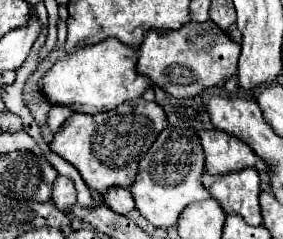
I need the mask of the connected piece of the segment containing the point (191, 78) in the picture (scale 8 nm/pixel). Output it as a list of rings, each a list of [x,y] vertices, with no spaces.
[[[186,23],[176,31],[148,31],[140,45],[138,73],[150,77],[150,81],[162,87],[172,97],[194,97],[208,87],[222,87],[236,75],[240,57],[240,45],[228,37],[226,31],[206,23]]]

